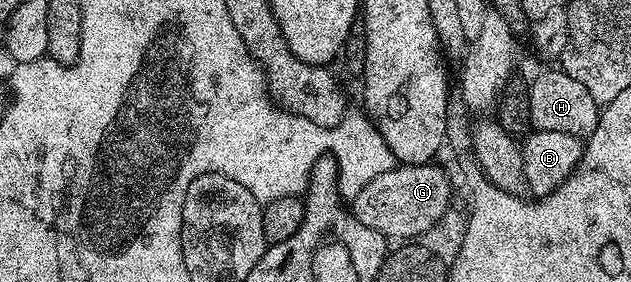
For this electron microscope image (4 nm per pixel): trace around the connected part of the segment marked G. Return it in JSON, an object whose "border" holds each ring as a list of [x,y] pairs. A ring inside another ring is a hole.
{"border":[[[436,164],[402,165],[383,171],[379,179],[371,179],[357,197],[352,198],[351,212],[371,231],[382,233],[386,239],[421,239],[445,217],[449,209],[451,188],[446,170],[436,169]]]}

